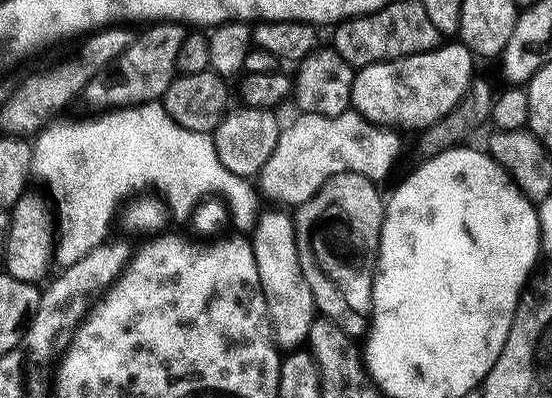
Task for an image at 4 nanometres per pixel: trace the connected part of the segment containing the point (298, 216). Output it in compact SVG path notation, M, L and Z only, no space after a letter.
M339 174L334 176L329 182L325 182L323 186L315 191L316 194L309 202L304 202L300 206L300 211L295 211L294 221L296 224L296 247L298 248L298 264L302 268L302 276L306 280L306 284L310 288L310 292L314 296L314 304L317 311L323 317L333 320L344 320L348 314L348 309L352 306L352 285L360 278L360 273L364 269L375 267L377 257L380 253L380 233L382 232L382 224L384 223L384 207L386 205L385 199L380 198L377 183L369 178L363 178L361 174Z

